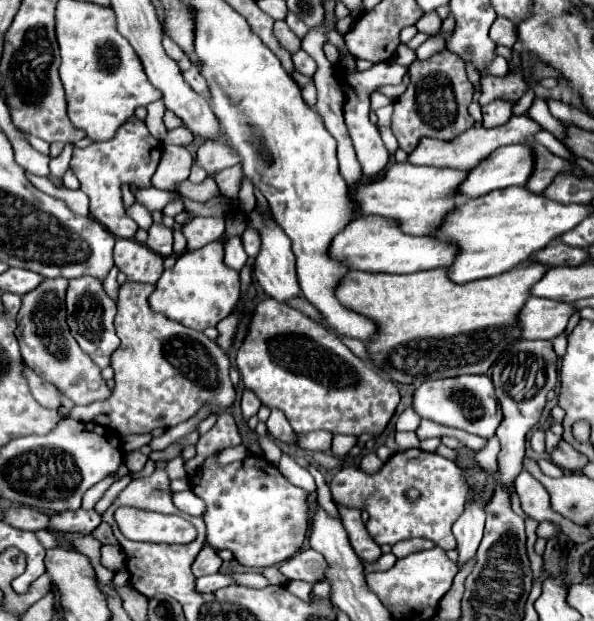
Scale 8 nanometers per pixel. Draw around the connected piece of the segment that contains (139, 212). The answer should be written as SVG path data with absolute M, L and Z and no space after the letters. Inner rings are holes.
M132 203L128 209L126 209L126 213L128 213L128 217L132 217L142 229L150 229L150 225L154 223L154 219L152 219L152 213L142 205L142 203Z

